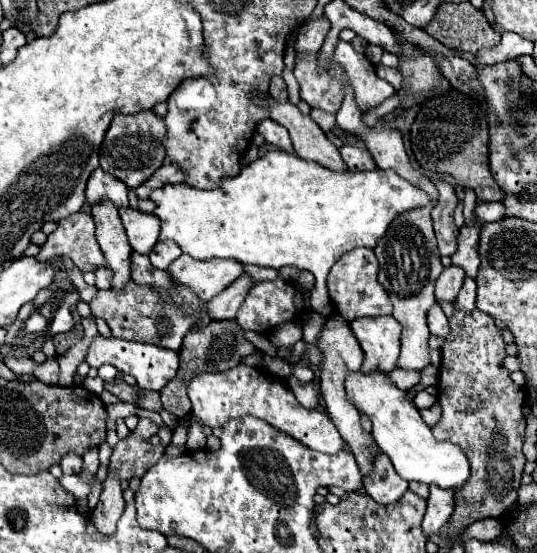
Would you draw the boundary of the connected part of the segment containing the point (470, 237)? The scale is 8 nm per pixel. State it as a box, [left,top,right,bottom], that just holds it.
[451,221,481,277]

